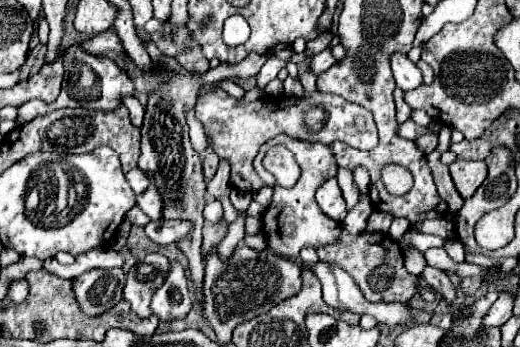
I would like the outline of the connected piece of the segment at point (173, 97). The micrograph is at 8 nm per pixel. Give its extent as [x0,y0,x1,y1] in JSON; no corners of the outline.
[138,50,292,306]

